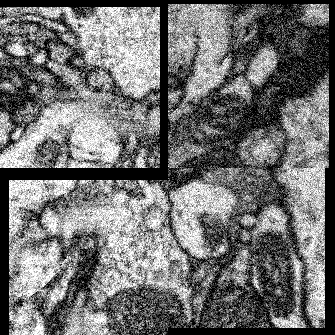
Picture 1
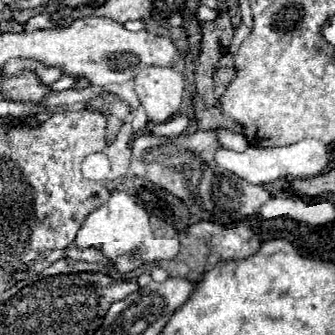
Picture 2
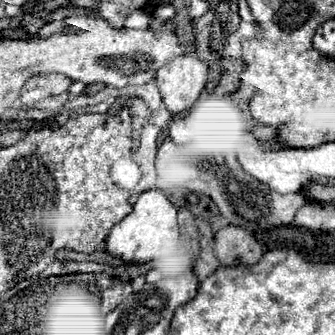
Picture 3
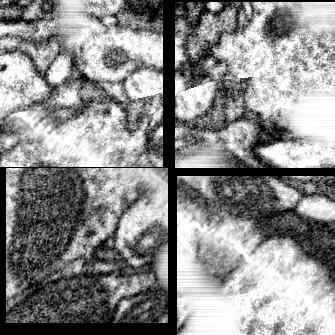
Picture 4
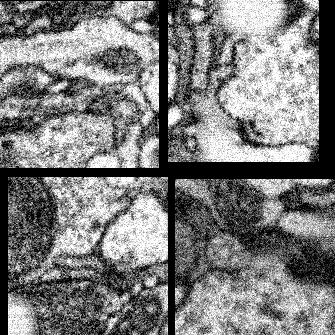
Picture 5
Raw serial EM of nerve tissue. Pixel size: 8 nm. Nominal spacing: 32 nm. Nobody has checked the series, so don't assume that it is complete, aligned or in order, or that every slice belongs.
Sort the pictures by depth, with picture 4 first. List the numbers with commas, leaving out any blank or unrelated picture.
4, 1, 2, 5, 3

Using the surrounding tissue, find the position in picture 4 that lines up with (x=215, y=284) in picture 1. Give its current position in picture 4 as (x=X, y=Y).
(x=99, y=273)

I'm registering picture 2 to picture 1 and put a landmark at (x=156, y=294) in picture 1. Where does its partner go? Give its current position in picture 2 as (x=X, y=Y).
(x=31, y=201)

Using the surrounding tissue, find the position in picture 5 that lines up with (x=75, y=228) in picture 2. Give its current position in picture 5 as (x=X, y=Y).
(x=98, y=235)

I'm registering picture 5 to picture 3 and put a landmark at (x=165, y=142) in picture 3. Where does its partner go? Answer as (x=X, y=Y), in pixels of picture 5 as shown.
(x=150, y=137)

